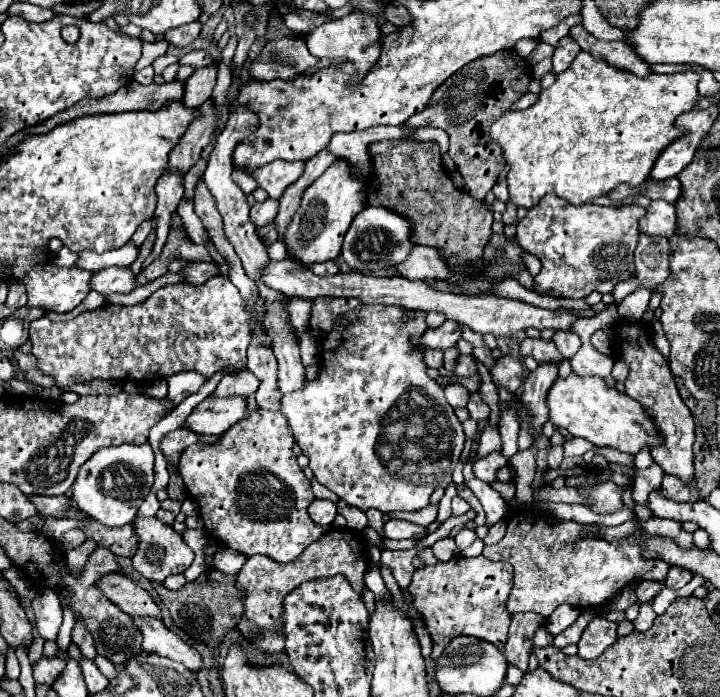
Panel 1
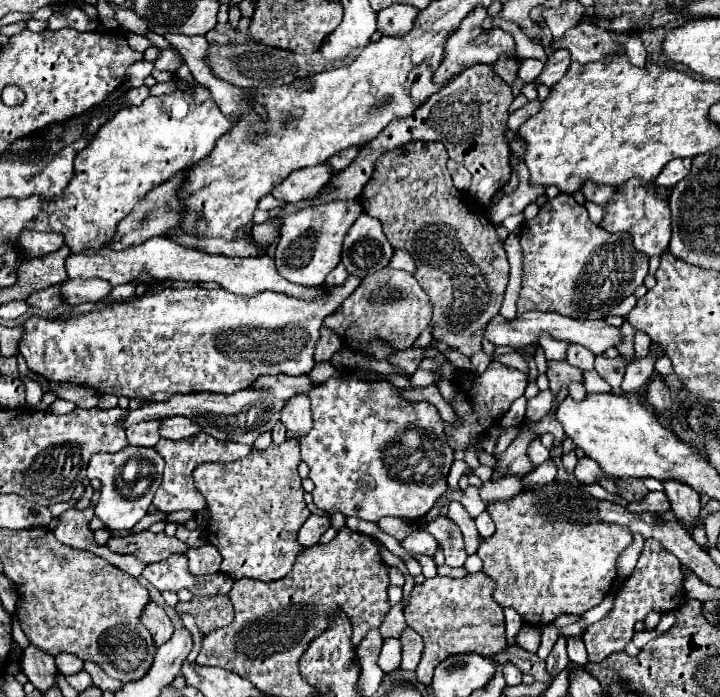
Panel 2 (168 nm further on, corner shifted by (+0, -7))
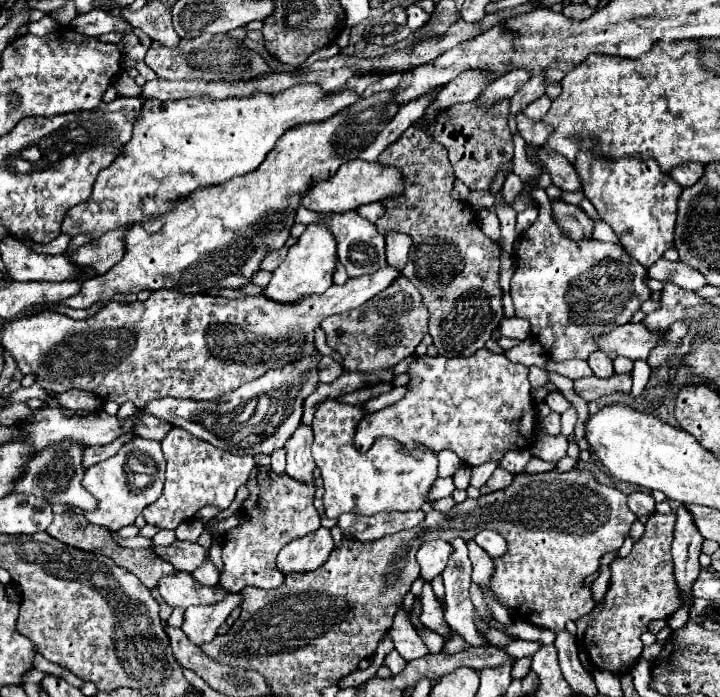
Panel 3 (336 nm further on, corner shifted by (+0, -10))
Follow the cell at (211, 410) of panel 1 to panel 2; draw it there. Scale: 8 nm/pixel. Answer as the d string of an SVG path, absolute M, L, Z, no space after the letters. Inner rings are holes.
M174 416L174 418L164 418L160 424L160 436L168 440L182 440L188 436L198 434L200 428L192 424L190 420L184 420L184 416Z

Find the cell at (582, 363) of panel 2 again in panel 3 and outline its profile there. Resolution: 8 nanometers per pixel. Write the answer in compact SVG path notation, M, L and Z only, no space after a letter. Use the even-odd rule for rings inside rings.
M594 351L588 357L588 365L590 365L590 369L594 371L596 377L610 377L612 375L612 361L602 351Z

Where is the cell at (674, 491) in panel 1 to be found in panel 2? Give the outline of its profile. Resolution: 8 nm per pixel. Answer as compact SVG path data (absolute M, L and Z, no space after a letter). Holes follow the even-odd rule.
M648 492L640 502L632 502L628 506L632 506L632 512L660 512L660 514L664 514L666 510L670 510L670 504L668 504L668 498L664 492Z

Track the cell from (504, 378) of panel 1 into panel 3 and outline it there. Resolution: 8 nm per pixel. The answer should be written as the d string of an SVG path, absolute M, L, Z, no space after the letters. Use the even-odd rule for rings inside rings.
M480 349L470 357L450 357L450 359L428 357L428 355L414 357L408 373L410 373L410 383L408 383L406 397L378 413L370 413L358 424L356 437L354 437L358 451L370 449L370 445L378 437L386 435L400 441L406 449L412 449L416 445L424 445L436 453L440 453L442 449L450 449L464 463L474 467L486 461L500 461L504 451L524 449L534 443L536 409L530 397L532 387L528 381L528 367L520 363L512 363L504 355L496 355L496 353L490 353L488 349Z

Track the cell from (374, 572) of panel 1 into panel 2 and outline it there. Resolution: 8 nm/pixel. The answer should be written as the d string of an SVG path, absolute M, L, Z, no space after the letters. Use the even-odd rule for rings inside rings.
M394 638L384 640L384 646L382 646L382 652L378 658L378 666L384 670L384 674L396 672L400 668L400 660L402 660L400 640L394 640Z

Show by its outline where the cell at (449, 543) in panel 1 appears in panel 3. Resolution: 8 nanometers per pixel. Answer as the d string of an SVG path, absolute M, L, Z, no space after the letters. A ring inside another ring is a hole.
M424 582L421 593L423 612L421 613L420 620L425 626L436 631L442 637L447 637L449 635L448 625L443 619L442 608L435 598L431 584Z

